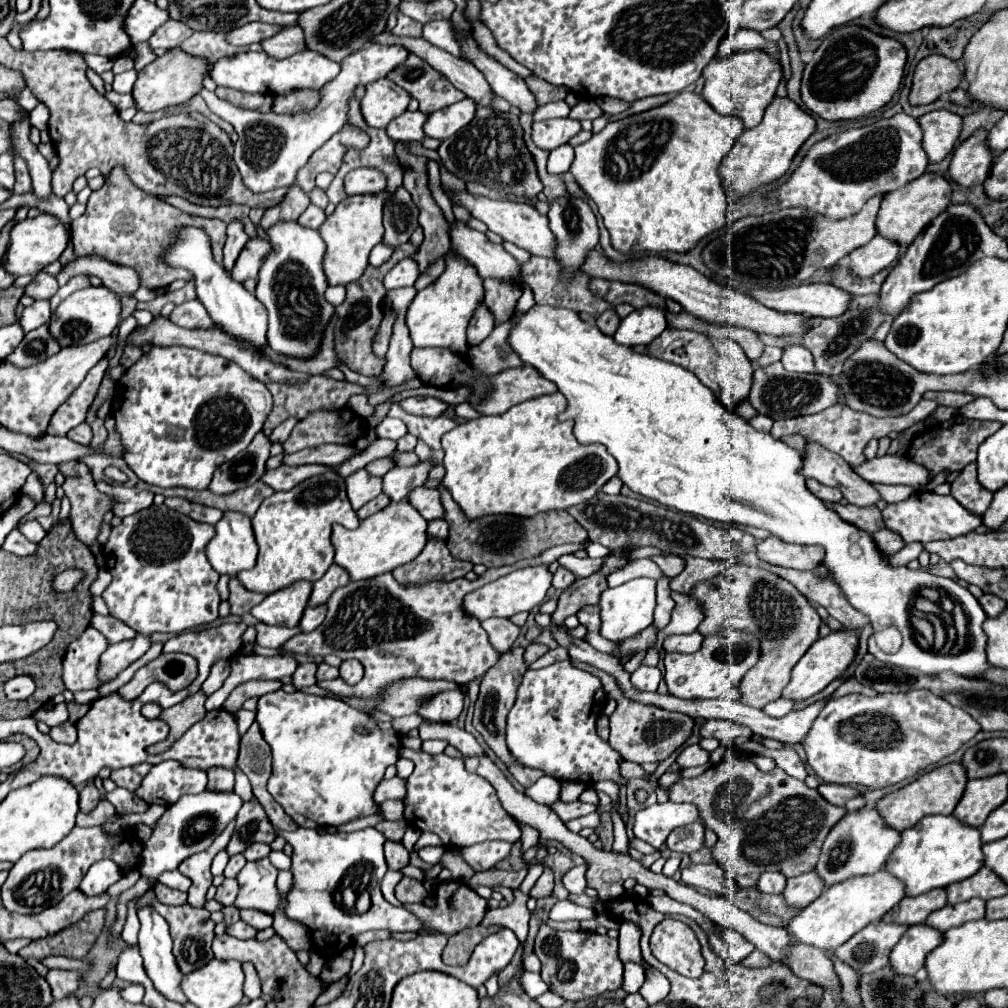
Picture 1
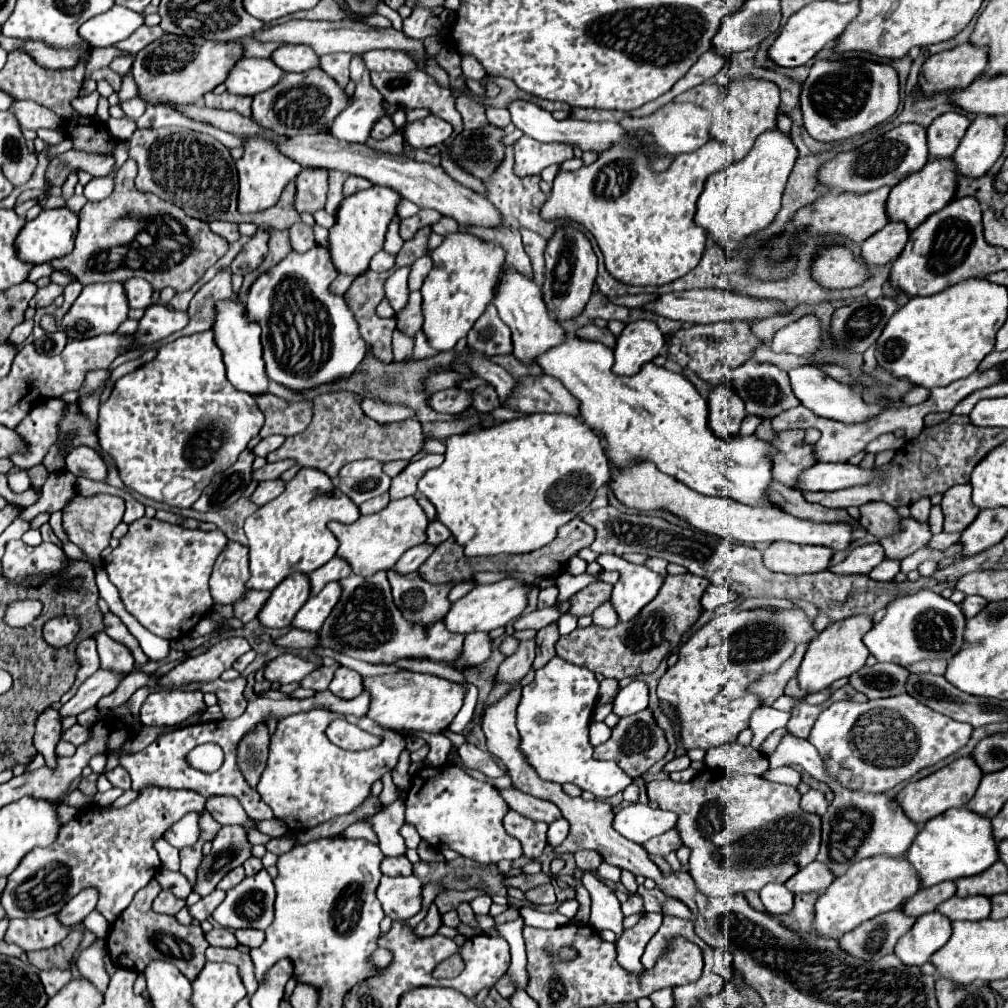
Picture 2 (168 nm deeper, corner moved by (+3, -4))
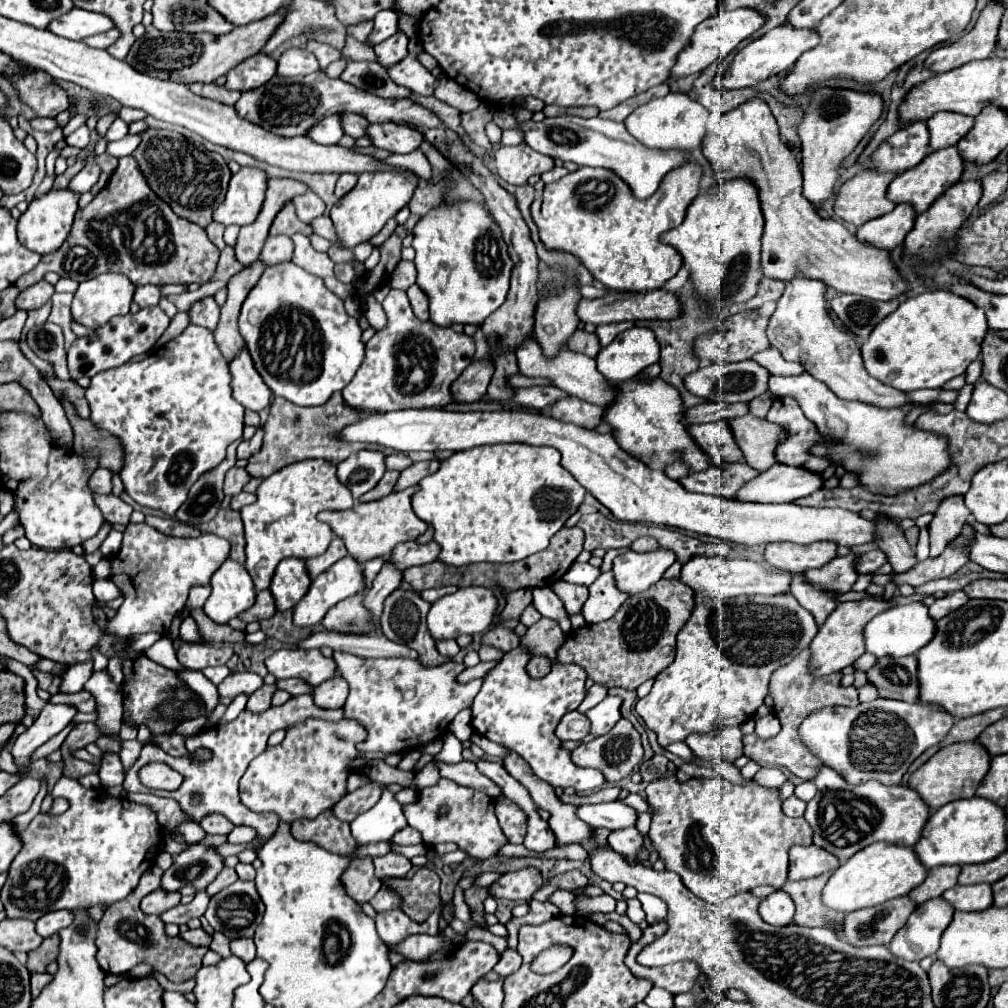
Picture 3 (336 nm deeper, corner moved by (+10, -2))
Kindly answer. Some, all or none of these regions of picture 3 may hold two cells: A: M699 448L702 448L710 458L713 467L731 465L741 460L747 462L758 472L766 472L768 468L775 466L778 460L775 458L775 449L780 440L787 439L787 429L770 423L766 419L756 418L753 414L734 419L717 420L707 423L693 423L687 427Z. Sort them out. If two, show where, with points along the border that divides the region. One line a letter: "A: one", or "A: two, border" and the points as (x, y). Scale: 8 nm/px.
A: two, border (727, 419), (726, 421), (735, 439), (735, 443), (741, 451), (742, 459)

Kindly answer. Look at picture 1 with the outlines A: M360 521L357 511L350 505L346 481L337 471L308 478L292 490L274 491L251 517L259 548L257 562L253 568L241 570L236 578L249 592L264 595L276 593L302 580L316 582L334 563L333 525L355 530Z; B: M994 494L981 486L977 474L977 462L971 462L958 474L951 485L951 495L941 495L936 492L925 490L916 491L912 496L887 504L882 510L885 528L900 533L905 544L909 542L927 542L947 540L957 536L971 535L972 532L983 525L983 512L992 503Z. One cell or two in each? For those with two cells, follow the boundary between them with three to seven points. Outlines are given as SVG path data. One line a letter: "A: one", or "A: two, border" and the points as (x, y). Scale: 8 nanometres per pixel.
A: one
B: two, border (950, 495), (955, 497), (965, 507), (982, 515)

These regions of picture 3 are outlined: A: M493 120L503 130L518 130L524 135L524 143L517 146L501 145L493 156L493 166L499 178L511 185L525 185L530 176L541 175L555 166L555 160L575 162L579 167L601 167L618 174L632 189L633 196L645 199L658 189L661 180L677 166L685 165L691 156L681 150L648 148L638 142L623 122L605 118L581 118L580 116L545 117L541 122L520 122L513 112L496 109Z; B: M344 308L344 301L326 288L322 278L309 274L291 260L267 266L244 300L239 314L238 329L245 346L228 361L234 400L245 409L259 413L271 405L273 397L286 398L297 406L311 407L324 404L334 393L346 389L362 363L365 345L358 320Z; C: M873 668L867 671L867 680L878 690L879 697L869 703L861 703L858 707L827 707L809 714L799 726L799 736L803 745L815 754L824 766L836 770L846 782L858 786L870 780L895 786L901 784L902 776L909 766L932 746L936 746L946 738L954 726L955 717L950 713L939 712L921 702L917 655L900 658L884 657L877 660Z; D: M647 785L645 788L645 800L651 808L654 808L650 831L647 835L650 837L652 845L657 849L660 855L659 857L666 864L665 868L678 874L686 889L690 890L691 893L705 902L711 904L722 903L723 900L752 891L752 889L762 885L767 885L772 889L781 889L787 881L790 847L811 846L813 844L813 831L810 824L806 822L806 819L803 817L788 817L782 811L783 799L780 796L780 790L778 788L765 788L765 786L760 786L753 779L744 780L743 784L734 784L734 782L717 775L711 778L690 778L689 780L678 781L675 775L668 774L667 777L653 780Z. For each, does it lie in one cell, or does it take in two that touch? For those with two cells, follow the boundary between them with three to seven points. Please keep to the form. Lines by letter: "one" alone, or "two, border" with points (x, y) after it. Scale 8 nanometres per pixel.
A: two, border (524, 143), (538, 152), (550, 156), (554, 160)
B: two, border (245, 345), (254, 369), (273, 396)
C: two, border (879, 697), (890, 697), (909, 703), (923, 704)
D: one

